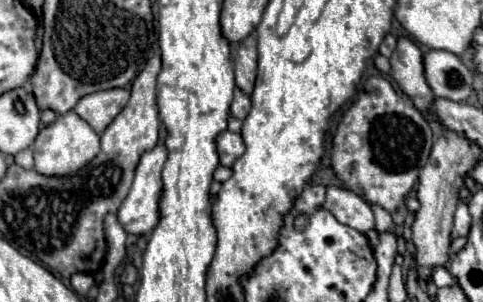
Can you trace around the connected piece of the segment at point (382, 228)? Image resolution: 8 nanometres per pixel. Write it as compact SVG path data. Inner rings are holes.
M371 207L375 213L375 221L377 221L377 231L385 233L385 231L395 231L395 223L391 219L391 215L387 211L381 211L381 207Z

